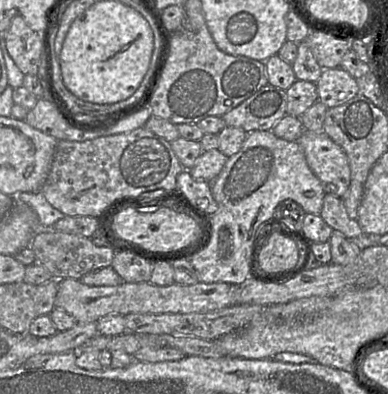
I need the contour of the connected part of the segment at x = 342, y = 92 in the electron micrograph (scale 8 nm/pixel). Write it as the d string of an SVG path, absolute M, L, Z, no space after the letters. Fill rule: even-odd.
M341 67L323 69L316 86L318 100L328 108L343 105L359 93L357 80Z

